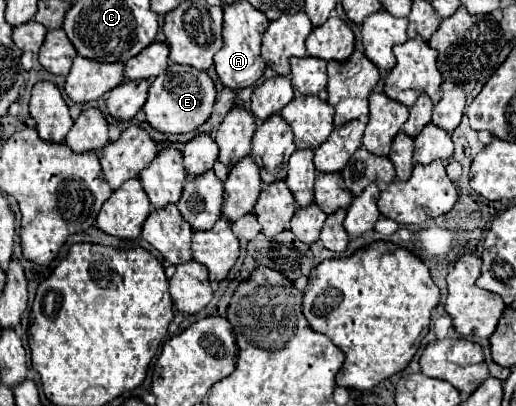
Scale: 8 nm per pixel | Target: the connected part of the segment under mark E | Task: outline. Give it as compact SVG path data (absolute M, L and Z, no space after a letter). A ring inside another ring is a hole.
M169 63L165 73L157 75L149 87L149 99L143 105L145 119L157 131L163 133L187 133L205 123L211 115L211 107L215 103L215 85L213 79L191 65Z

